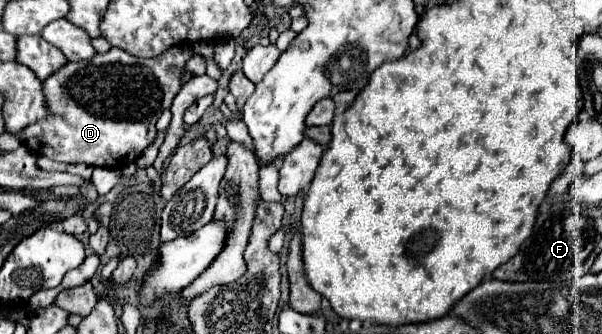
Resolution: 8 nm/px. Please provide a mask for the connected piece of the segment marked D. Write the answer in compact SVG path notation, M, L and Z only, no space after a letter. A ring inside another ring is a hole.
M111 47L103 55L95 55L89 61L77 61L59 69L53 77L43 83L45 99L53 117L29 125L25 133L19 133L19 139L35 155L45 155L61 163L85 163L91 167L111 167L123 169L125 165L139 159L143 149L155 139L155 123L165 107L171 105L173 97L181 89L181 73L185 71L185 61L193 55L191 47L171 47L165 53L149 59L133 57L121 49Z

